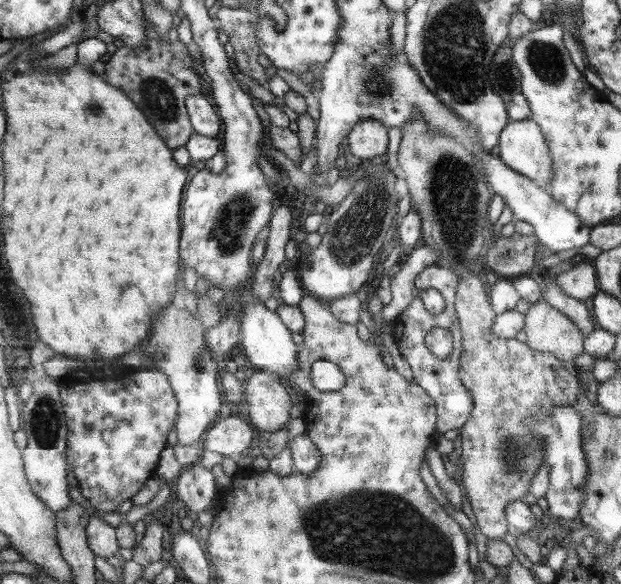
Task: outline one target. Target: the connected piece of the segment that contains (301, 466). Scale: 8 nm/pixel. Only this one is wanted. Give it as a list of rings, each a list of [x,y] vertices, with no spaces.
[[[306,432],[295,434],[288,441],[293,460],[293,474],[312,476],[319,467],[322,457],[317,445]]]

